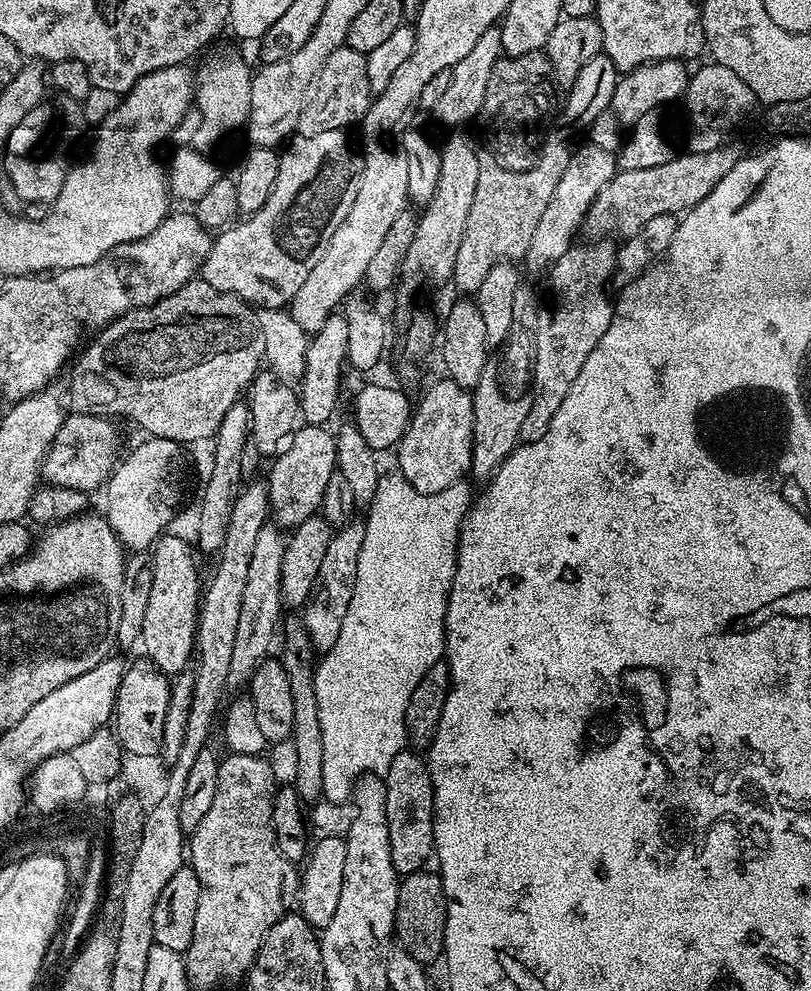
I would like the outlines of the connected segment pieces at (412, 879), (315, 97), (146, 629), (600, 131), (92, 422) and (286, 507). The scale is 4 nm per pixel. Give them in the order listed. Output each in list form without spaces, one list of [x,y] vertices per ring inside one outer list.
[[[416,871],[405,875],[399,881],[398,902],[396,903],[396,927],[394,940],[413,958],[425,966],[431,960],[439,961],[444,954],[444,931],[446,930],[446,898],[444,887],[435,871]]]
[[[347,46],[336,48],[334,54],[326,58],[314,81],[314,87],[304,102],[304,108],[300,111],[296,136],[326,134],[326,130],[348,130],[351,124],[352,127],[359,125],[374,99],[370,78],[366,74],[367,61],[365,53]]]
[[[165,534],[156,541],[150,552],[152,566],[152,581],[150,582],[150,599],[146,605],[146,618],[142,618],[142,634],[140,644],[144,648],[143,655],[158,666],[158,670],[169,678],[175,678],[178,673],[189,667],[188,658],[193,657],[196,639],[196,621],[200,614],[202,599],[202,576],[196,569],[196,556],[193,545],[183,540],[180,536]]]
[[[655,60],[652,64],[643,64],[635,68],[633,72],[623,73],[616,81],[614,98],[598,114],[598,118],[590,125],[591,143],[599,148],[606,149],[607,152],[615,153],[623,145],[627,135],[632,131],[632,127],[642,118],[642,114],[663,109],[663,104],[668,104],[671,100],[679,101],[688,89],[689,69],[681,61],[675,60]]]
[[[65,415],[64,424],[40,465],[43,481],[86,493],[94,492],[99,485],[107,483],[121,455],[120,432],[112,424],[115,423],[106,416]]]
[[[304,424],[293,431],[286,447],[271,461],[272,469],[266,473],[270,516],[281,529],[294,530],[306,518],[321,511],[323,494],[336,466],[336,438],[327,427]]]

